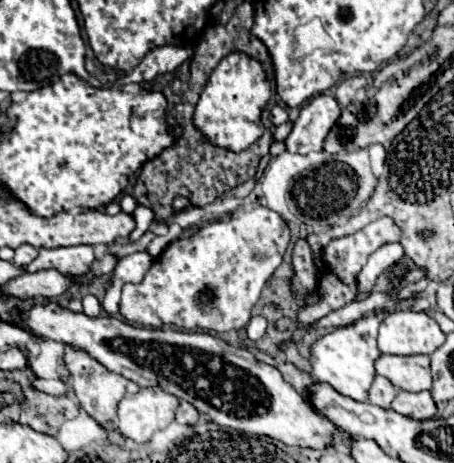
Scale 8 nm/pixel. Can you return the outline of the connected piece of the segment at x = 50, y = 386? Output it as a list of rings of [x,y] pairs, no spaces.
[[[34,378],[32,386],[40,392],[46,392],[46,394],[54,394],[54,396],[62,396],[68,392],[68,386],[62,382],[62,380],[40,380],[40,378]]]

